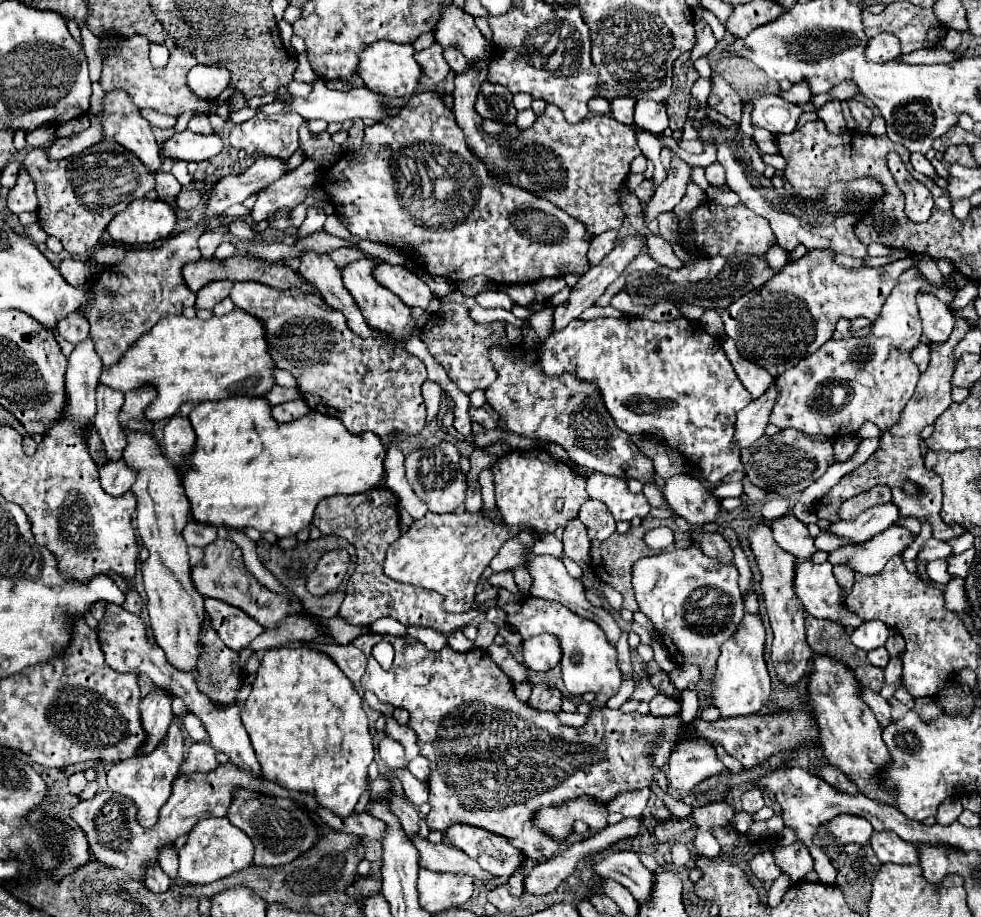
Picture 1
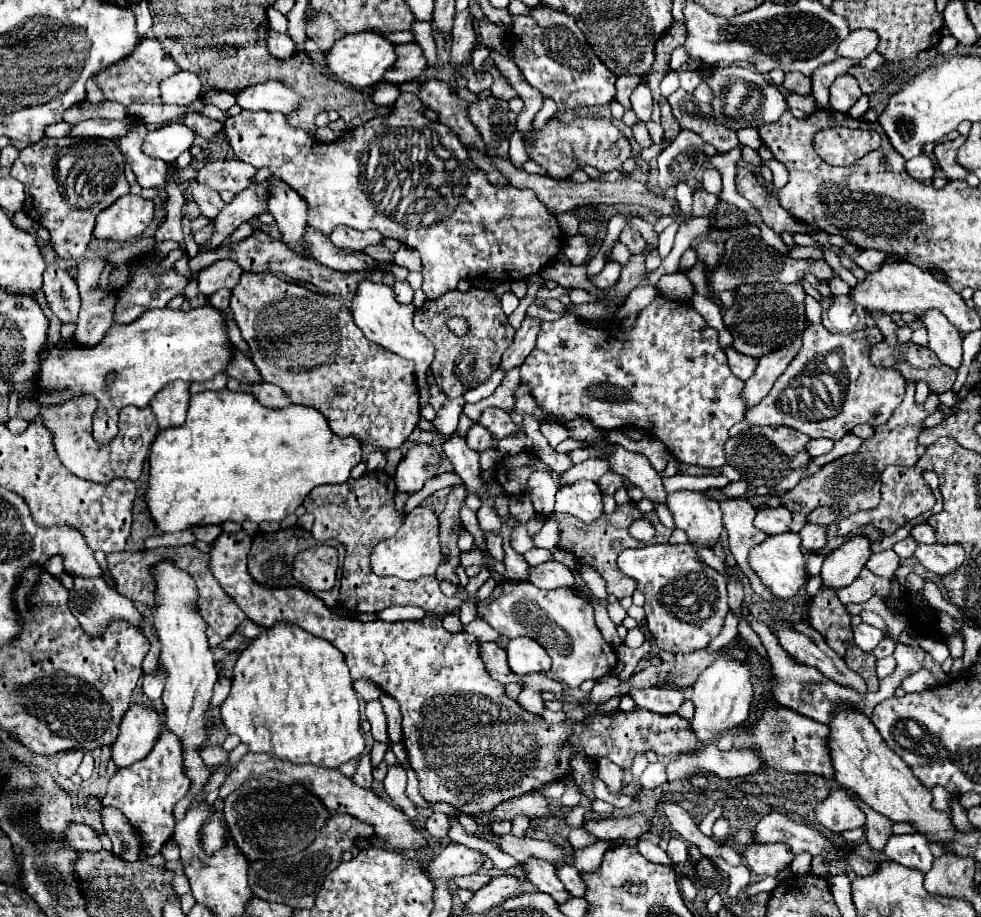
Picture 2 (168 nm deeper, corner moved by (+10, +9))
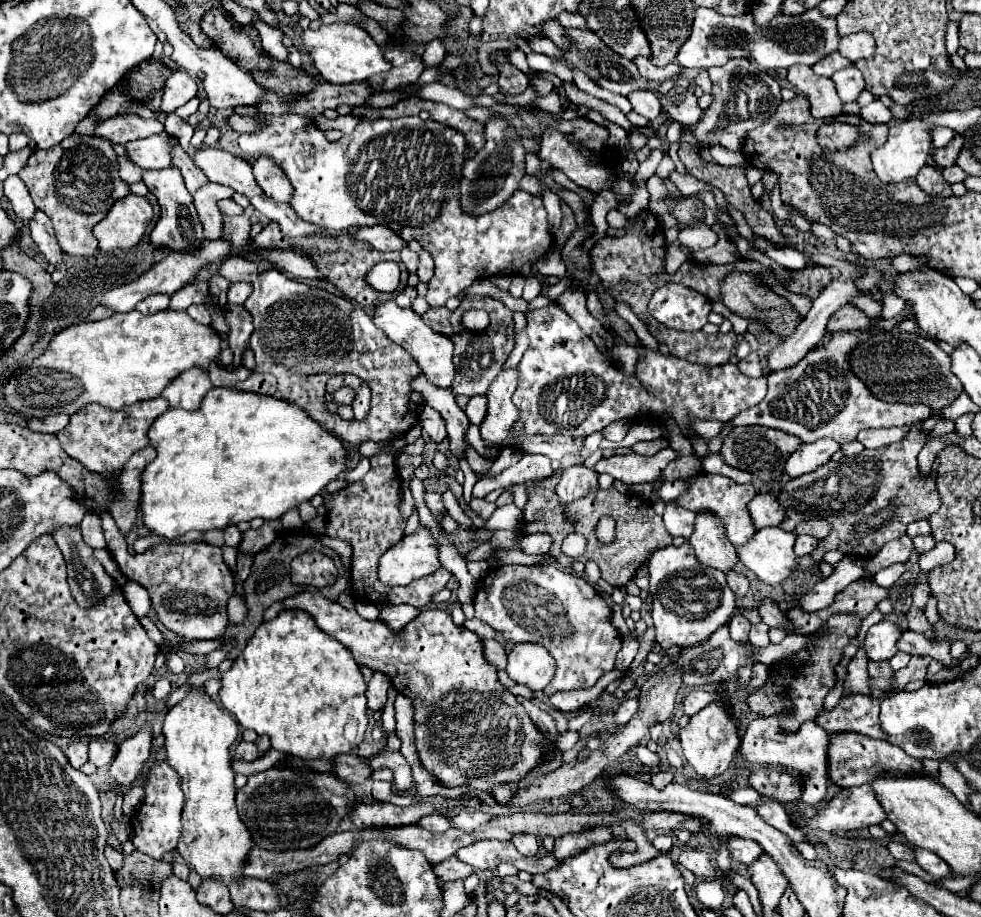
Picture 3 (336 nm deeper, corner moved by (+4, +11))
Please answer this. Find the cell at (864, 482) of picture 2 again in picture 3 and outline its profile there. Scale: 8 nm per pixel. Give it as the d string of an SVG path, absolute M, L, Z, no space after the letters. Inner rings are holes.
M914 422L910 426L910 432L894 444L876 448L876 450L862 450L856 456L844 456L842 460L820 466L818 470L792 478L786 482L778 494L778 502L786 508L786 520L782 522L782 530L794 532L796 526L804 520L810 520L810 516L826 516L832 524L832 532L818 542L818 548L810 554L816 562L822 560L822 556L828 550L840 550L844 552L856 552L858 556L864 556L870 560L870 556L876 556L878 550L890 542L898 540L906 534L906 526L910 522L928 518L932 512L936 512L942 506L936 482L932 476L922 476L918 468L918 452L922 450L922 444L926 442L928 432L922 430L922 422ZM890 502L898 504L898 514L894 516L892 524L884 530L858 536L854 538L852 526L862 520L862 516L874 514L888 506Z

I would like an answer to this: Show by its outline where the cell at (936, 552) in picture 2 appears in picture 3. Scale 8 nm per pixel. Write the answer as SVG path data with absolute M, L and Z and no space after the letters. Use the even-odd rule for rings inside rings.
M916 536L916 538L912 538L912 542L914 542L918 554L924 554L924 552L928 552L928 550L932 550L936 546L932 536Z

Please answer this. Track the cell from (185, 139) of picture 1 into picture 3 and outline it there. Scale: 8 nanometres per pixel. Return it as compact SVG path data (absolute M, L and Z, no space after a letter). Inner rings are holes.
M166 130L142 140L134 140L126 144L128 156L142 170L152 168L168 168L172 162L172 150L178 146L178 136L168 134Z

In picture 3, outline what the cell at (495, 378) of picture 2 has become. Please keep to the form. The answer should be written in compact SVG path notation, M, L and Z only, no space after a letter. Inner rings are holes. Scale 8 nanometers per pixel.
M474 396L466 406L466 416L474 426L480 426L486 416L486 396Z

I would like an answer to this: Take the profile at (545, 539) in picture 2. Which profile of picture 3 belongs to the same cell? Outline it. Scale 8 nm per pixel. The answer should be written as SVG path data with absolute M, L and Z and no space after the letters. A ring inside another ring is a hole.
M528 534L520 540L524 554L546 554L552 546L552 538L548 534Z

